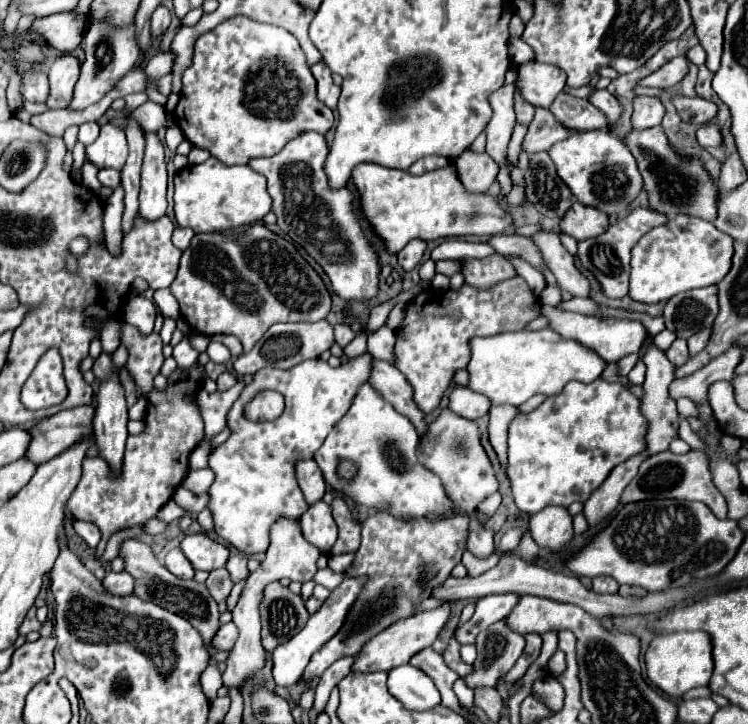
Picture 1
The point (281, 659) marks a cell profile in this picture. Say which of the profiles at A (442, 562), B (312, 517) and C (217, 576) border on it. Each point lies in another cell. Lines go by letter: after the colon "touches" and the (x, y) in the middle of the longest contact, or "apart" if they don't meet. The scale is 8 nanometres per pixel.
A: touches (341, 623)
B: apart
C: apart

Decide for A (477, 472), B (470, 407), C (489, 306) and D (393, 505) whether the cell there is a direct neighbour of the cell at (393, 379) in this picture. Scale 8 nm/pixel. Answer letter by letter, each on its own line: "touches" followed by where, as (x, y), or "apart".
A: touches (426, 432)
B: apart
C: touches (412, 388)
D: touches (394, 408)

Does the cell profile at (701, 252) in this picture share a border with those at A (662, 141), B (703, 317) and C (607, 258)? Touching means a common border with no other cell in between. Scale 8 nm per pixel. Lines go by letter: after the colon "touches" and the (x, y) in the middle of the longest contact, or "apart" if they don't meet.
A: touches (690, 216)
B: touches (690, 289)
C: touches (633, 247)

